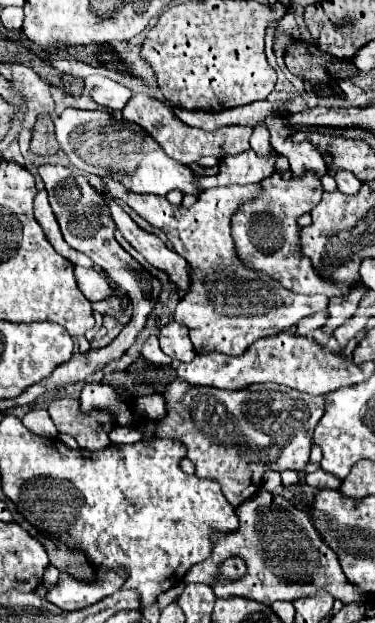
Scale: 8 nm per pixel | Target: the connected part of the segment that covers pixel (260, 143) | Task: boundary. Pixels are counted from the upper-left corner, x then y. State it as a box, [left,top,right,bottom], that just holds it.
[251,122,271,156]

